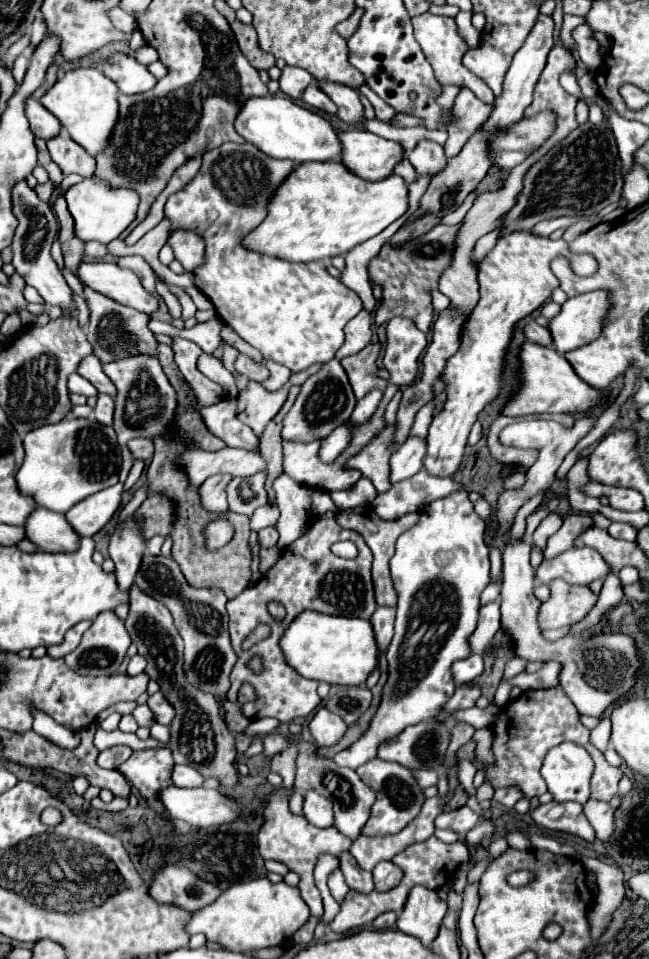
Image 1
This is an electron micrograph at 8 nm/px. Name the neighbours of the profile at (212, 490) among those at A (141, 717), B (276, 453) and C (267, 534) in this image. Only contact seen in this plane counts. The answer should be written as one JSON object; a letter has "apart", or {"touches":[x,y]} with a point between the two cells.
{"A":"apart","B":"apart","C":"apart"}

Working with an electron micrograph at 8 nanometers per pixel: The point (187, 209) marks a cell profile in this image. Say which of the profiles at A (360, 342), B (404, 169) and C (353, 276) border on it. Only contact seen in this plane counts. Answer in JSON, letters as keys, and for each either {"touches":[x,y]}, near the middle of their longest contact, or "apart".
{"A":{"touches":[344,332]},"B":"apart","C":{"touches":[352,290]}}

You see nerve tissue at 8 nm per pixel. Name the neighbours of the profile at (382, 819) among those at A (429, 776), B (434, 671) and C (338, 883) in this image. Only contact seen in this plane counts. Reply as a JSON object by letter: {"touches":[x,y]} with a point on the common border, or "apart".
{"A":{"touches":[415,778]},"B":{"touches":[365,762]},"C":"apart"}

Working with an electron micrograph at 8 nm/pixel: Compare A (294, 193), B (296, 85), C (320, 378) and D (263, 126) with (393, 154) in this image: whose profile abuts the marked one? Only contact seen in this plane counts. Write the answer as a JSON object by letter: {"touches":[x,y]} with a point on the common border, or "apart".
{"A":{"touches":[360,176]},"B":"apart","C":"apart","D":{"touches":[340,144]}}

